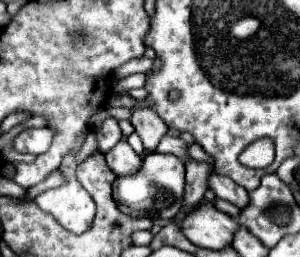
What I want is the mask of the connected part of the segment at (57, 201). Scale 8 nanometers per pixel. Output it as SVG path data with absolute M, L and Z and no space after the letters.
M84 140L76 144L76 150L62 160L62 174L68 178L68 182L60 188L46 190L40 196L34 198L34 202L48 214L52 214L66 230L74 234L82 234L92 226L94 214L96 214L96 204L88 196L88 192L78 184L74 172L76 172L76 162L74 154L80 150Z

